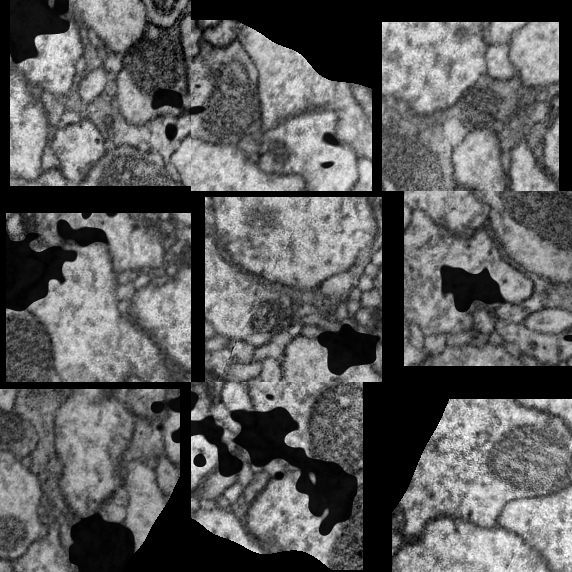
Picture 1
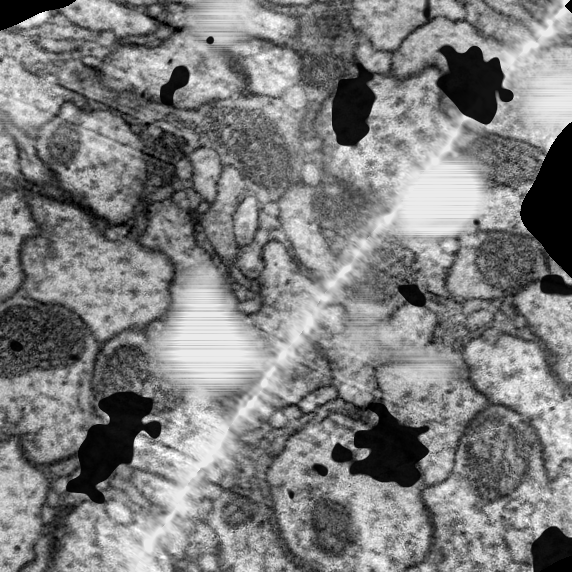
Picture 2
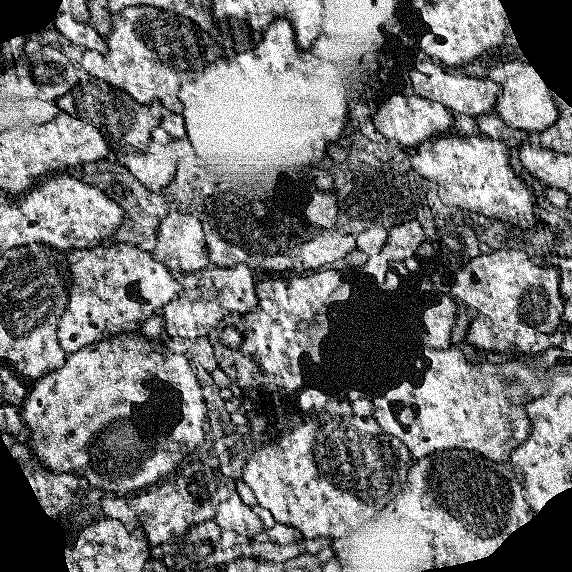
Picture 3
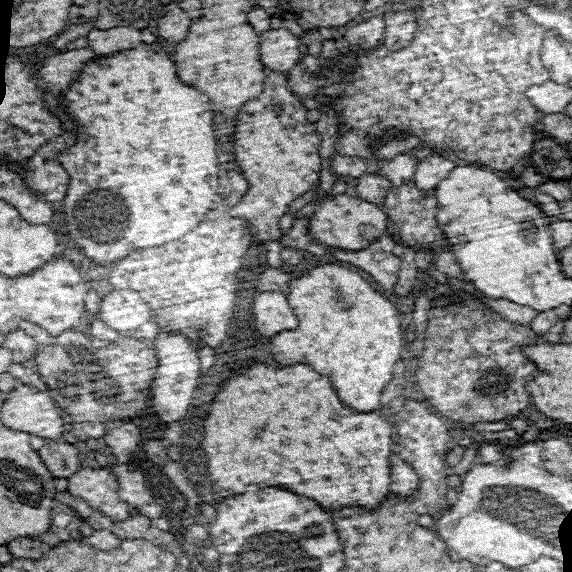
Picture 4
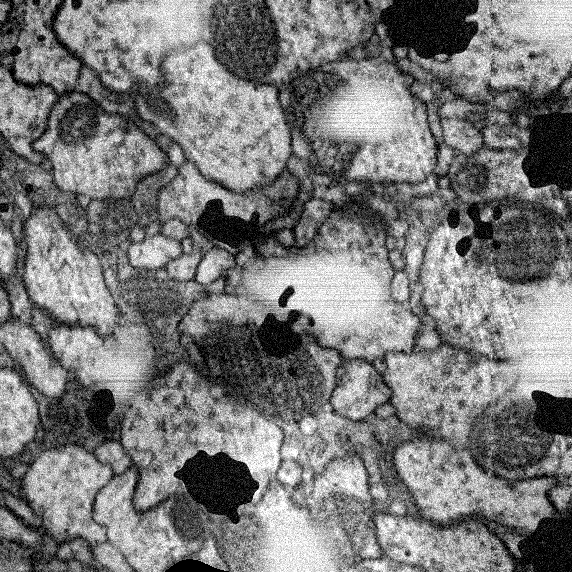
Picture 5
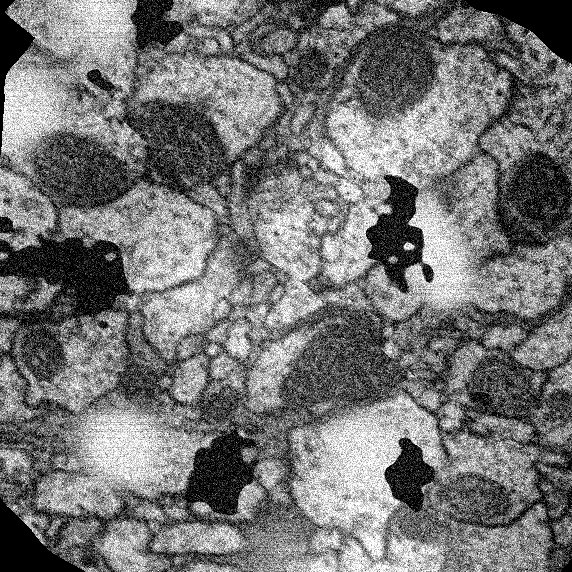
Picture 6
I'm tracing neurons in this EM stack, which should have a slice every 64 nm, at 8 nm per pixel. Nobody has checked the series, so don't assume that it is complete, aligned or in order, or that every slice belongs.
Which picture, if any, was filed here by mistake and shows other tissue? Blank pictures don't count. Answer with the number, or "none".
4

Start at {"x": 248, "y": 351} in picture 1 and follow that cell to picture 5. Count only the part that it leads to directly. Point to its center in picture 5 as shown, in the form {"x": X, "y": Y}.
{"x": 496, "y": 137}

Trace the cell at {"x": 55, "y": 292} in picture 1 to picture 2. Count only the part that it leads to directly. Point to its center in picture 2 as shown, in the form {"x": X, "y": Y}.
{"x": 114, "y": 287}

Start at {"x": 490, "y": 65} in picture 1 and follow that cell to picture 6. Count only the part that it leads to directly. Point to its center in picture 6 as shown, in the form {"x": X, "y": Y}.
{"x": 321, "y": 540}

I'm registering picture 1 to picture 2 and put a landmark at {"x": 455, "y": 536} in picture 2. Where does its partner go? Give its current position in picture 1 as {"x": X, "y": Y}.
{"x": 452, "y": 487}

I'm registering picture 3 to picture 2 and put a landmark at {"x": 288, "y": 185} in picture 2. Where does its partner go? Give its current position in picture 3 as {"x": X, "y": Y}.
{"x": 330, "y": 205}

